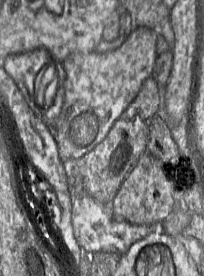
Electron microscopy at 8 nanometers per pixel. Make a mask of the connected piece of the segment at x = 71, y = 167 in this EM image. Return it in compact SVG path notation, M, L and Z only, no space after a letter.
M66 160L63 162L67 174L69 190L72 199L72 225L74 236L79 246L85 252L116 252L125 254L132 244L144 239L154 227L136 225L129 222L117 222L114 220L112 203L101 204L92 198L83 187L78 160Z

